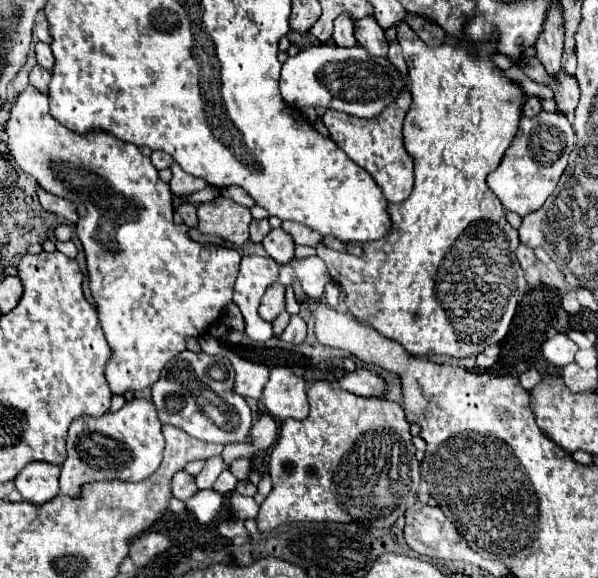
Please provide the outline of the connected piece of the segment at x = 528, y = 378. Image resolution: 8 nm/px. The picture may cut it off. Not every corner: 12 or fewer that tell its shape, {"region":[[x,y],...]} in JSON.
{"region":[[530,369],[518,380],[524,389],[531,391],[541,380],[535,369]]}

